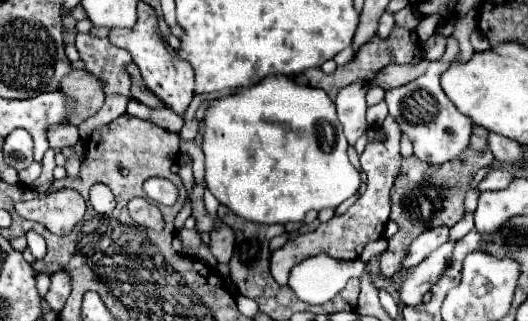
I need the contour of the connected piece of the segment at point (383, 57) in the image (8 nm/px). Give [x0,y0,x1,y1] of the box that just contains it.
[304,26,422,100]

